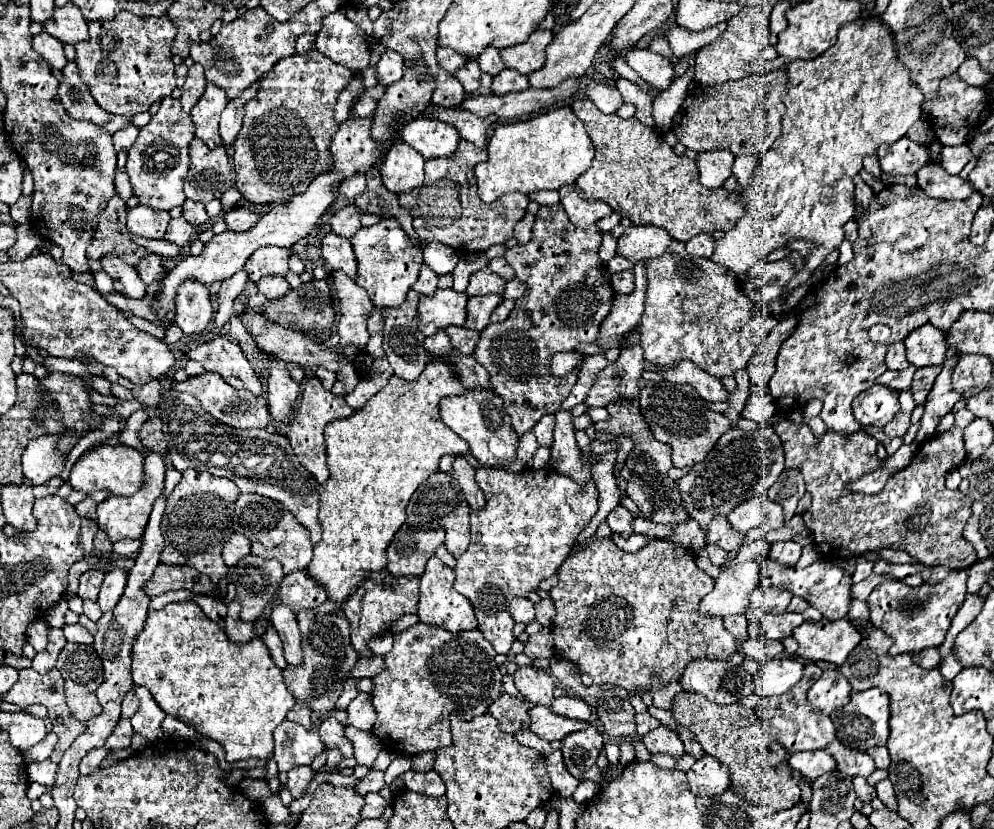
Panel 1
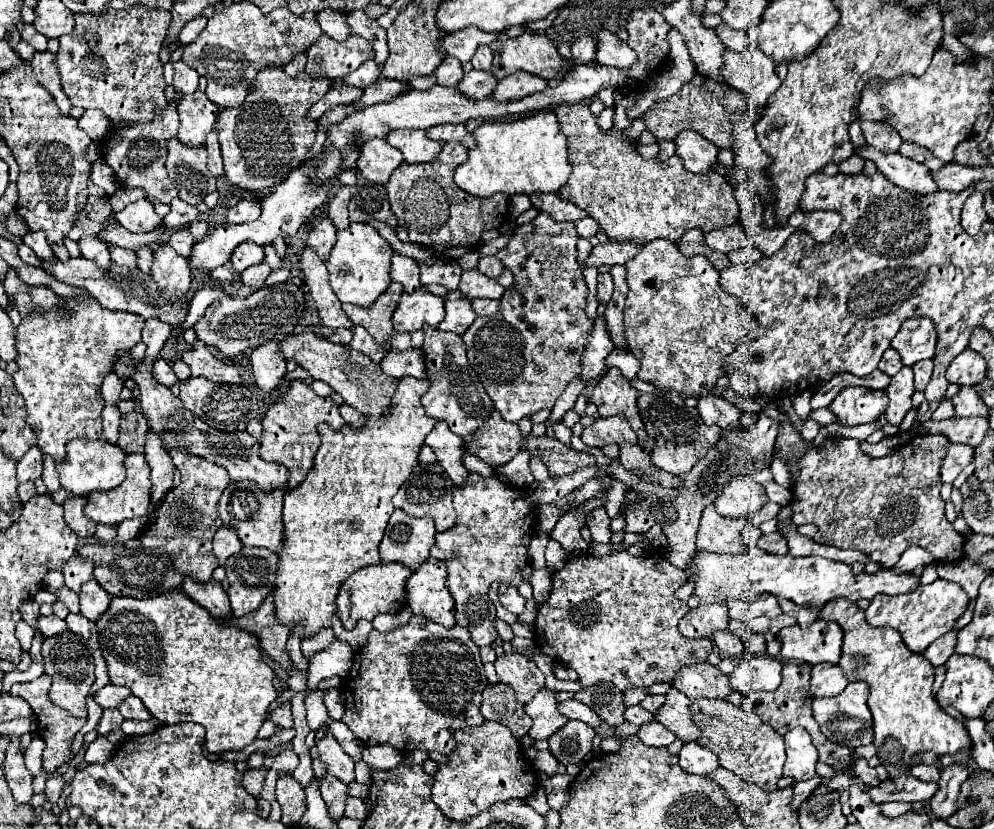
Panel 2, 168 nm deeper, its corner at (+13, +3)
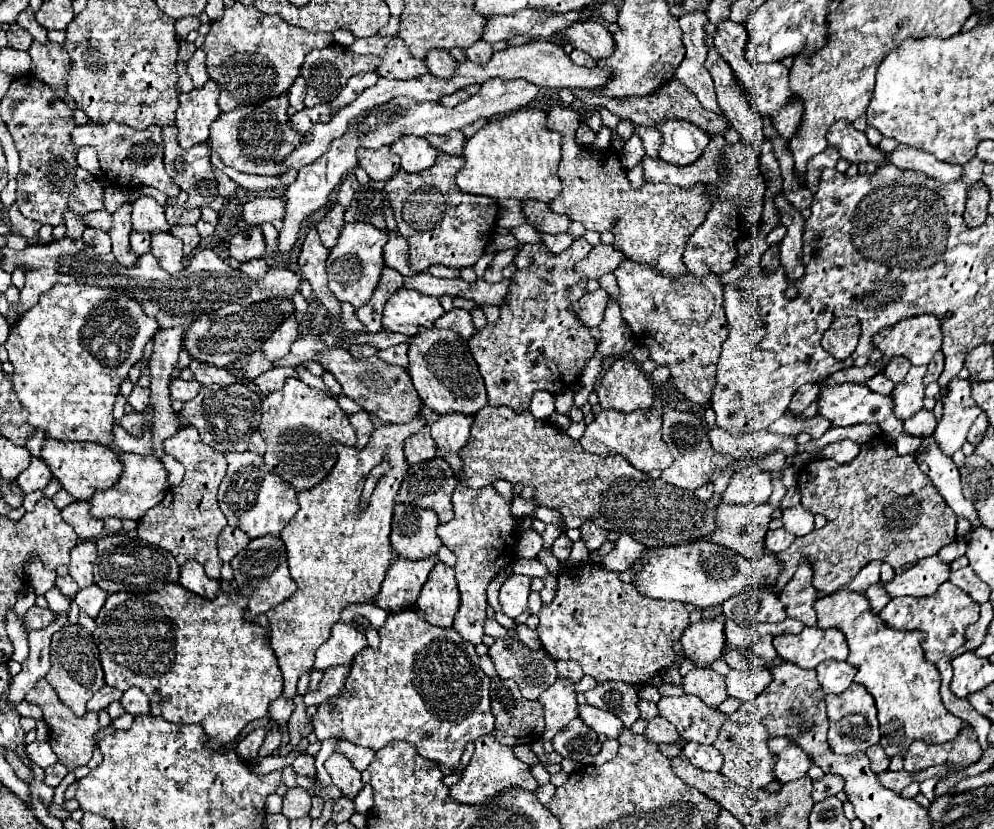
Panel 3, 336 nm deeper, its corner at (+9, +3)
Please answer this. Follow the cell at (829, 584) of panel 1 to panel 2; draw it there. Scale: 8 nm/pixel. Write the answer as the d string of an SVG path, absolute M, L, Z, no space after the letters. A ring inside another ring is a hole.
M749 547L739 555L715 555L715 553L697 553L693 565L689 565L689 579L695 581L695 595L701 603L711 603L715 599L739 599L755 597L759 593L771 593L775 597L789 599L801 607L821 609L827 601L845 597L849 601L871 599L875 593L899 595L915 589L919 579L911 573L893 573L877 571L873 575L859 573L853 575L849 565L829 561L823 557L791 557L791 555L771 555L759 547ZM695 573L695 577L691 577Z

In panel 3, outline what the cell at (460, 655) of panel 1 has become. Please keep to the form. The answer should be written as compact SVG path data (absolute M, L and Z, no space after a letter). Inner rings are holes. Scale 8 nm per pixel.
M413 609L391 613L385 625L379 629L379 635L379 649L373 651L371 647L367 647L359 655L355 655L343 689L327 703L321 703L317 707L317 713L311 717L317 739L323 741L329 737L341 737L373 751L383 749L389 741L401 739L417 745L417 751L425 759L455 769L465 745L495 729L489 697L491 679L481 671L475 647L469 641L463 641L463 637L459 637L453 627L443 629L429 625L421 617L421 613Z

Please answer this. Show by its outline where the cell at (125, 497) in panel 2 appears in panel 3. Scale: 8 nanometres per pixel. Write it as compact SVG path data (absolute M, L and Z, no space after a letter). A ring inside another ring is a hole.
M119 453L119 459L123 463L123 471L119 481L107 489L107 491L99 491L93 495L91 499L91 515L105 519L105 517L119 517L119 519L135 519L139 521L139 517L143 517L151 507L155 507L157 503L163 501L169 483L167 483L167 469L163 467L163 463L157 457L139 457L135 453Z

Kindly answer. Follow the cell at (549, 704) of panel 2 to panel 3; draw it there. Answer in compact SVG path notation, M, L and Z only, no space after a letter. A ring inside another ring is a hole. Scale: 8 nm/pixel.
M559 677L555 685L551 685L539 701L545 707L545 731L543 741L551 741L557 731L561 731L577 713L577 697L575 697L575 683L571 679Z

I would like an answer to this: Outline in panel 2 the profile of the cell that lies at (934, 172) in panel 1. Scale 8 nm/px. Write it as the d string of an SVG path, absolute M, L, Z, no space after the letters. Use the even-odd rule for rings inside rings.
M865 147L857 153L863 159L871 159L887 179L891 179L895 185L899 185L905 191L915 191L919 195L931 195L939 191L931 171L923 163L907 159L899 153L891 153L891 155L879 153L873 151L871 147Z

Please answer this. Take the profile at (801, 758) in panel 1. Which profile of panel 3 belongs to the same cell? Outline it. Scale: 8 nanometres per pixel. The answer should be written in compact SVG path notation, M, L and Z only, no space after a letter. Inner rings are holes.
M773 737L767 741L769 751L775 755L775 779L779 783L789 783L799 777L805 777L813 761L799 749L793 741L787 741L787 737Z

